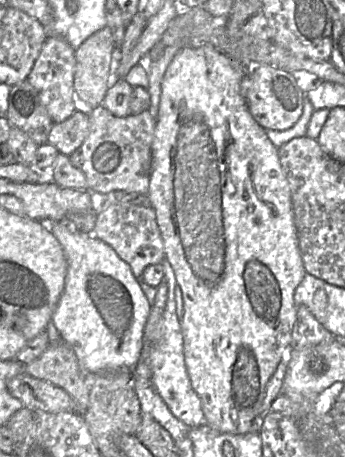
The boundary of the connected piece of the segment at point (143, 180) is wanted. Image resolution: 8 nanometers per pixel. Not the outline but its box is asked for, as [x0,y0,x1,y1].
[69,104,156,196]

